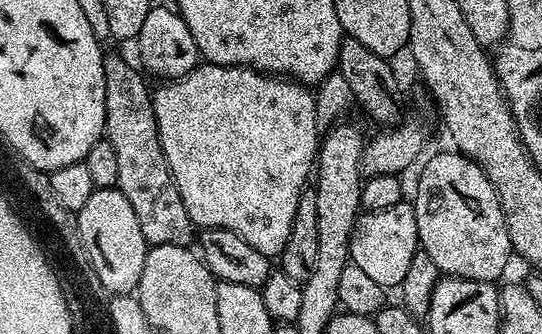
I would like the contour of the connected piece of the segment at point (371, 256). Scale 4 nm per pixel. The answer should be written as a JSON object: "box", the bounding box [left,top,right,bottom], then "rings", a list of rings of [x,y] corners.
{"box":[349,200,419,288],"rings":[[[402,200],[395,208],[367,210],[357,216],[349,241],[349,261],[360,268],[375,284],[386,288],[400,287],[407,267],[419,253],[419,228],[415,224],[412,201]]]}

